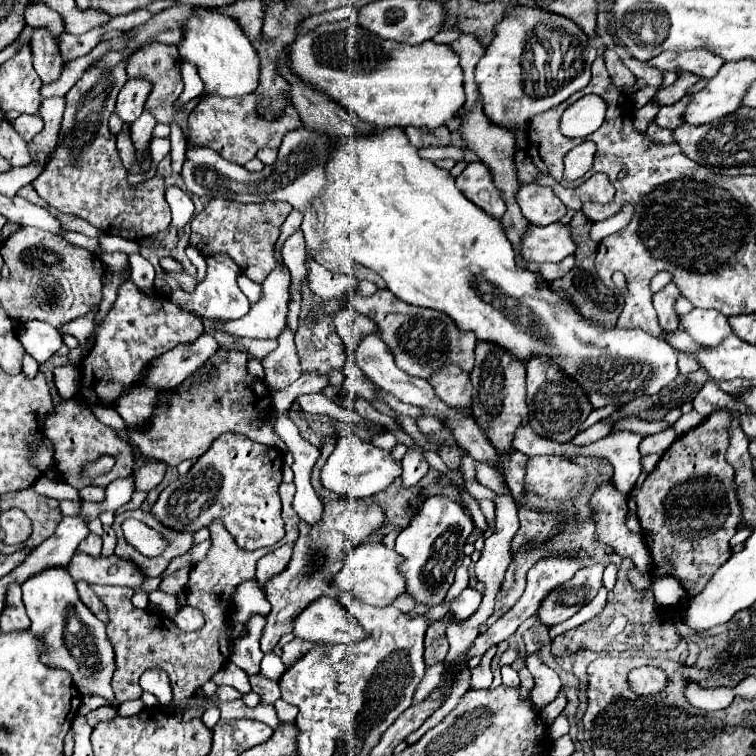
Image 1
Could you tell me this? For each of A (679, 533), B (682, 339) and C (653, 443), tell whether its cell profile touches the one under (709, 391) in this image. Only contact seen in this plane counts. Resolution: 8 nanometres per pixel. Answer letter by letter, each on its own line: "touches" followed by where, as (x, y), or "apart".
A: touches (720, 407)
B: apart
C: apart

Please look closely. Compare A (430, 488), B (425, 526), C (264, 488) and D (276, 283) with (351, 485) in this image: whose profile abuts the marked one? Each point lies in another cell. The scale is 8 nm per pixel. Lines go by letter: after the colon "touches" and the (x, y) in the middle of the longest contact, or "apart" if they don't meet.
A: touches (385, 489)
B: apart
C: apart
D: apart

